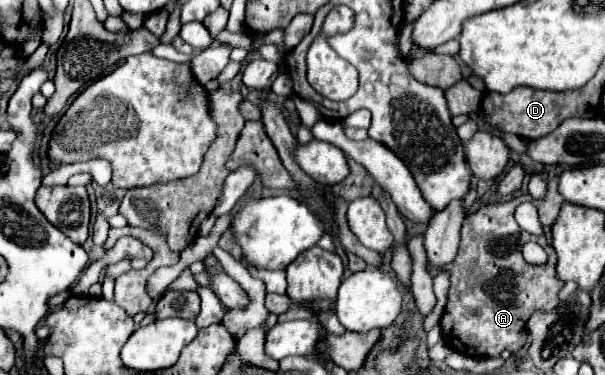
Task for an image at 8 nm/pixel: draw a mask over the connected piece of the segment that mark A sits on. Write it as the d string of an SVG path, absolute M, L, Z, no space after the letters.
M558 176L548 180L544 200L534 200L530 194L522 194L508 202L484 204L478 212L466 216L456 260L440 270L426 266L430 276L440 272L450 274L448 302L440 318L440 328L444 342L466 356L498 358L502 350L518 352L526 342L522 332L526 330L532 312L536 308L552 310L558 306L558 292L564 284L556 278L556 254L548 254L548 262L540 266L526 264L520 254L522 246L530 240L522 238L522 230L514 220L514 210L526 200L538 206L541 224L552 226L564 202L558 192Z

